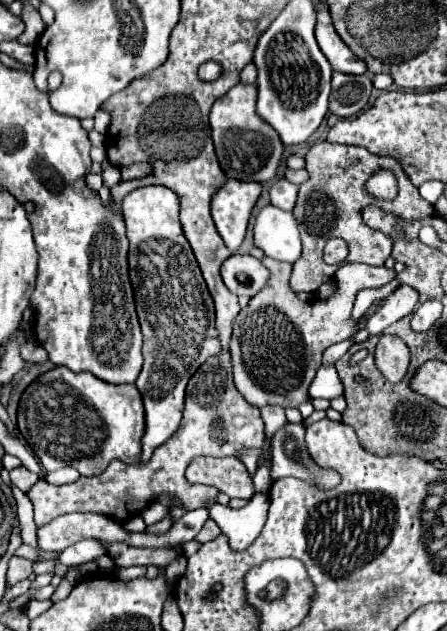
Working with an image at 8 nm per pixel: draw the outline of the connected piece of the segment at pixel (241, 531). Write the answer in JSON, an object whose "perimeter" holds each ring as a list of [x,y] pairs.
{"perimeter":[[[255,494],[251,502],[239,510],[215,504],[211,506],[209,516],[217,522],[221,534],[227,536],[231,550],[241,552],[247,550],[251,542],[255,542],[255,538],[259,536],[267,518],[267,508],[269,508],[267,494]]]}

